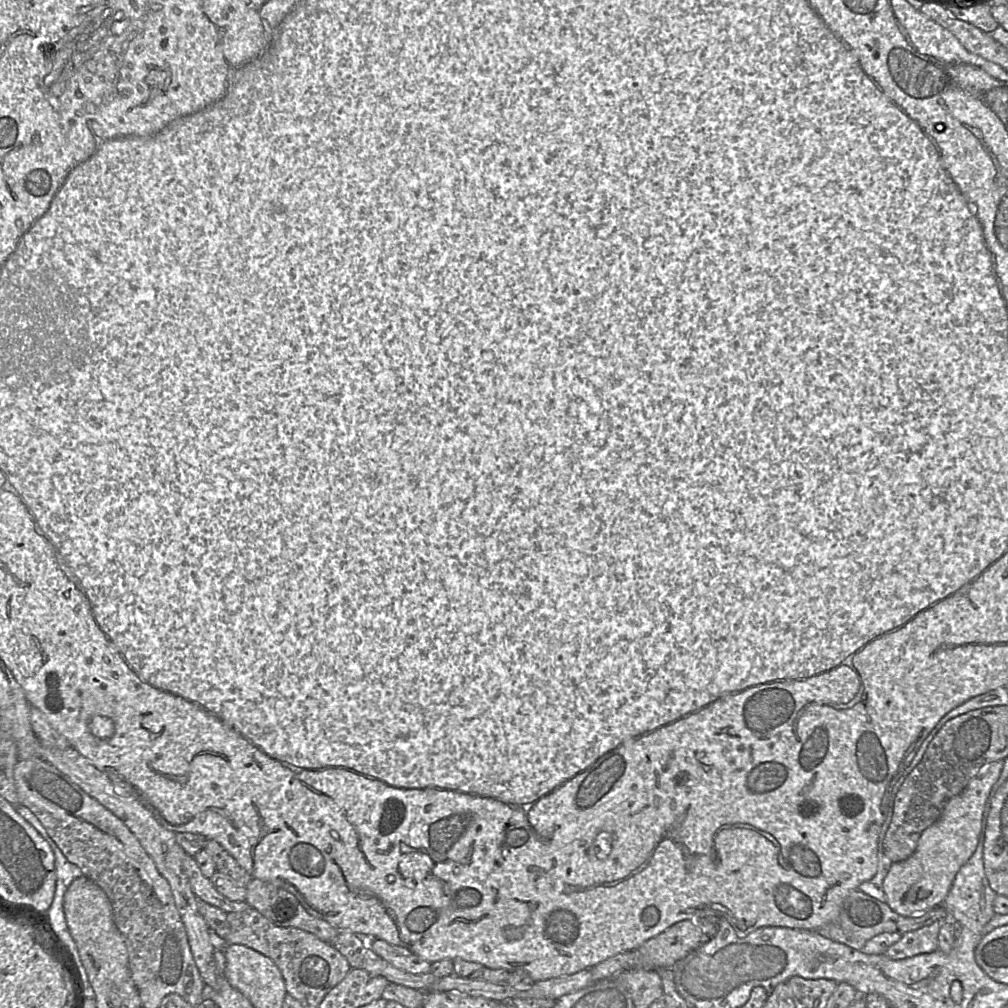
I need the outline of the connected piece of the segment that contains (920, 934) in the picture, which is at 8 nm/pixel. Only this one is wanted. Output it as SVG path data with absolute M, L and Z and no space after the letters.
M934 922L902 934L900 940L890 946L884 955L889 959L899 960L936 951L938 949L940 925L941 922Z

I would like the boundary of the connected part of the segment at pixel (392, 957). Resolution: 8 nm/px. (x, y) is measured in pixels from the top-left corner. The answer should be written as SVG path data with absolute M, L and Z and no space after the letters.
M369 939L370 948L393 967L410 974L430 972L431 963L421 959L408 949L392 945L381 939Z

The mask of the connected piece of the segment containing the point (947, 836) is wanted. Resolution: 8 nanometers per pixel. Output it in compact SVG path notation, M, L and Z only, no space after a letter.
M999 760L986 766L966 787L945 805L940 817L926 828L914 853L904 861L892 863L884 881L886 903L902 916L913 916L943 906L954 878L975 852L982 833L985 804L1003 768Z

